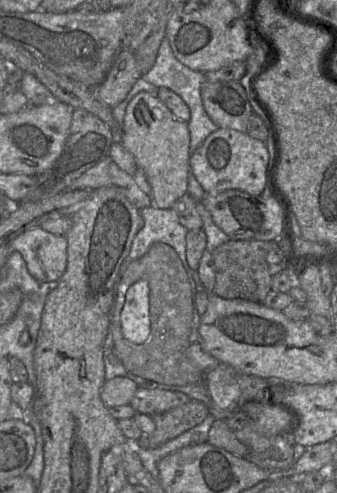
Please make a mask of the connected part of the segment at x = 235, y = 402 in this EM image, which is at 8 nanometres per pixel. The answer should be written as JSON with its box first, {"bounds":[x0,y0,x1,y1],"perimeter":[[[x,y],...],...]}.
{"bounds":[104,205,283,420],"perimeter":[[[152,205],[141,209],[140,214],[144,226],[133,240],[116,286],[109,332],[104,344],[105,378],[108,380],[123,376],[132,379],[138,387],[182,392],[190,399],[206,404],[210,415],[227,420],[271,384],[283,380],[240,374],[202,348],[199,335],[201,316],[196,312],[195,298],[203,287],[197,272],[189,267],[186,260],[188,230],[179,222],[177,213],[172,208],[159,209]]]}

